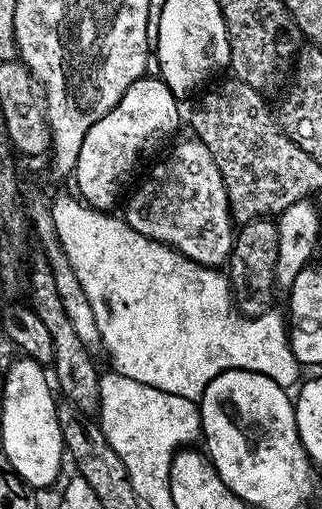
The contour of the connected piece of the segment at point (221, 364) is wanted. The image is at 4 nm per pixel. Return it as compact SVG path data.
M74 194L71 195L56 197L55 203L50 204L51 216L57 237L65 249L65 257L69 257L69 265L73 265L77 281L81 281L81 289L85 289L89 305L93 305L102 350L107 350L115 366L112 368L118 374L153 385L153 389L165 389L165 393L177 393L177 397L196 401L202 399L209 381L226 371L256 371L288 389L300 382L301 364L295 360L291 348L284 312L282 315L279 309L272 309L261 318L263 347L239 347L249 319L236 307L231 283L220 268L206 267L186 259L182 253L164 243L137 233L137 229L130 227L122 218L114 219L114 214L88 207Z

